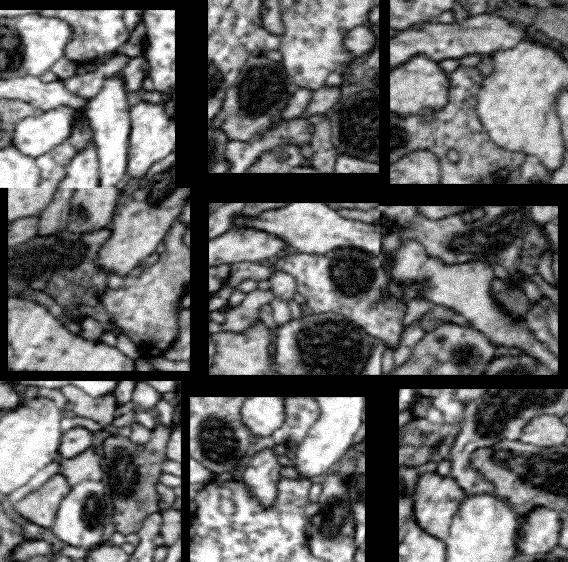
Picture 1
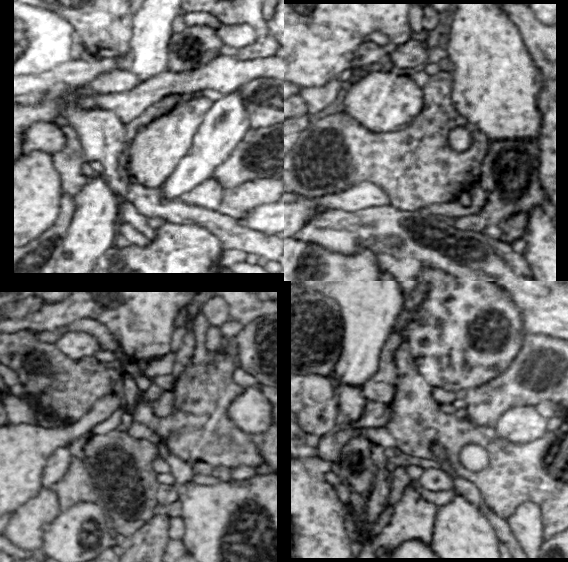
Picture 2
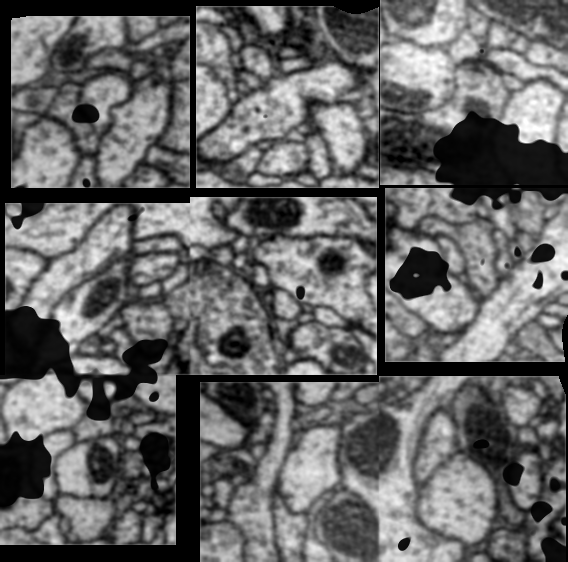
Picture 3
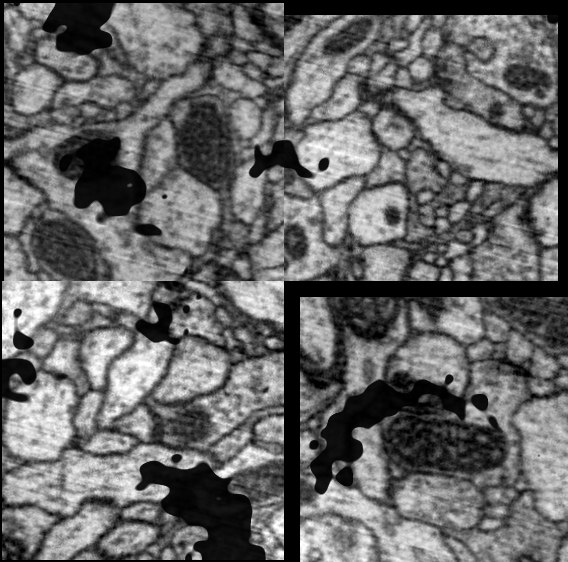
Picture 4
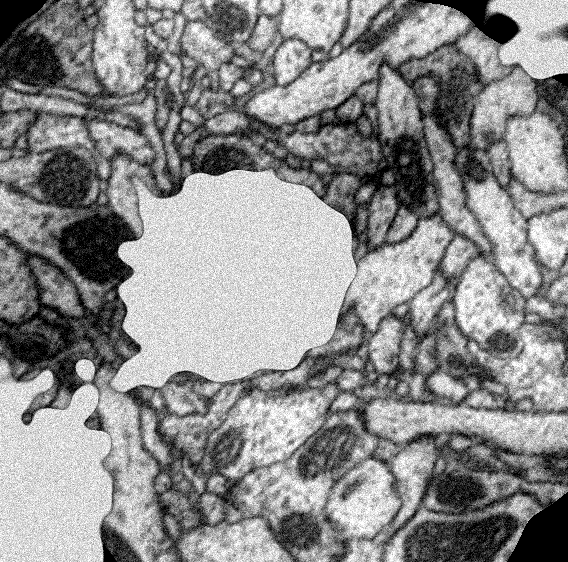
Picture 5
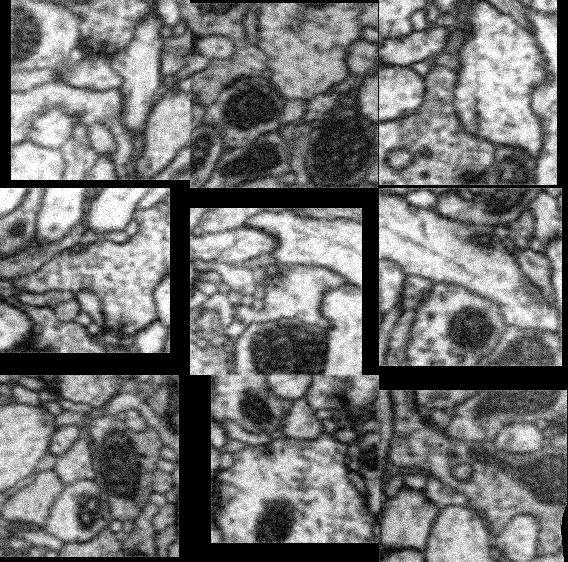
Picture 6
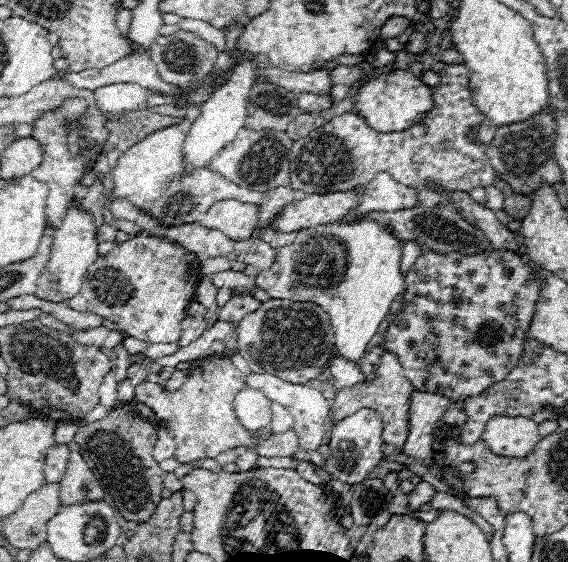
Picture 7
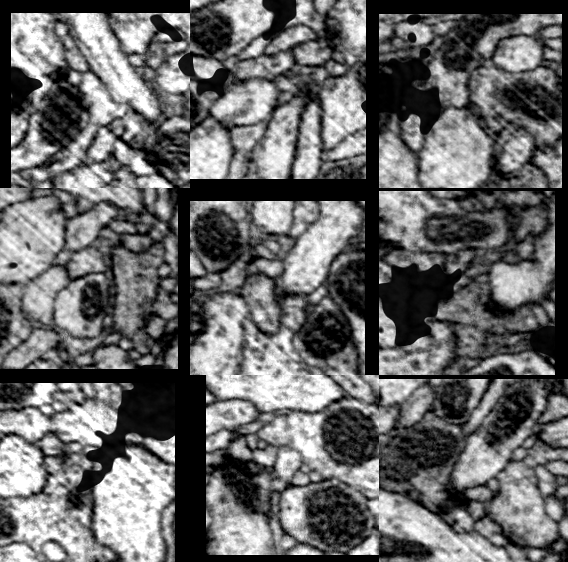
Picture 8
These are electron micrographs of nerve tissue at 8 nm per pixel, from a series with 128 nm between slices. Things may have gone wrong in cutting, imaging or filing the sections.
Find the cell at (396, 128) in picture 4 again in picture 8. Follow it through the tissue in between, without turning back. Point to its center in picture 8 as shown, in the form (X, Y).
(82, 231)

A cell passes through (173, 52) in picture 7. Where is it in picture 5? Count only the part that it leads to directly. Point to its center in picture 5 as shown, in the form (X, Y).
(562, 290)

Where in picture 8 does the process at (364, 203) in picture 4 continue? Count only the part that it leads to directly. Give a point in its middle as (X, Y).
(80, 307)

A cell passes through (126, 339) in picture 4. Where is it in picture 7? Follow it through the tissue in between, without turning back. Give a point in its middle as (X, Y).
(24, 156)

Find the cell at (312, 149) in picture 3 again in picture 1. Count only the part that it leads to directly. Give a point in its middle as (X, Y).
(350, 168)

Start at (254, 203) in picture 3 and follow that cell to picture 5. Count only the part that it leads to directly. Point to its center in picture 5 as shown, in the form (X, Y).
(348, 334)

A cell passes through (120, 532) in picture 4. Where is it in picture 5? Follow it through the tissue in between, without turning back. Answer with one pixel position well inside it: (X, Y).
(382, 208)

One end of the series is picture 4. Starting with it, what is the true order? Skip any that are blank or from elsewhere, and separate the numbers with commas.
4, 3, 5, 8, 1, 6, 2, 7

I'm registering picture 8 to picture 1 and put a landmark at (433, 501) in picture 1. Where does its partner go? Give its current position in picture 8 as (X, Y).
(406, 126)

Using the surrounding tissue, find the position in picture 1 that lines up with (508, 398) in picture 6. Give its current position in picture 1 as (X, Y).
(529, 397)

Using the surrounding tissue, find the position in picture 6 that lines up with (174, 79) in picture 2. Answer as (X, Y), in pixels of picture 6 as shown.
(172, 80)

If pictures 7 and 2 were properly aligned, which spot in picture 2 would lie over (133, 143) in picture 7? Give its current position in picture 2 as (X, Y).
(146, 134)

